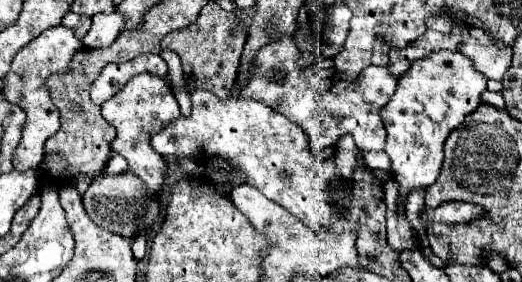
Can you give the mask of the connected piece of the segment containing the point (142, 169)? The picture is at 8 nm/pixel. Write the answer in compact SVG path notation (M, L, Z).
M140 73L102 105L102 115L116 127L116 139L110 145L112 151L128 161L128 171L144 181L146 193L152 197L162 187L166 159L152 149L150 133L160 131L160 127L166 127L172 119L176 119L176 115L180 115L180 107L172 89L166 85L164 79L150 73Z

